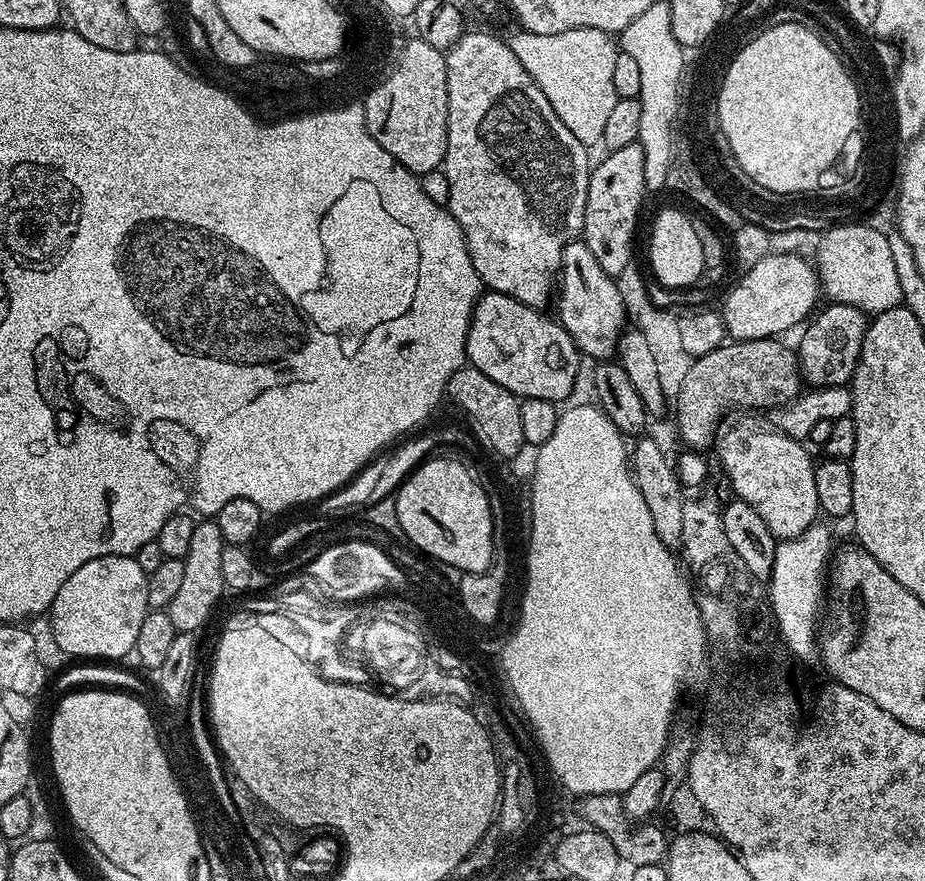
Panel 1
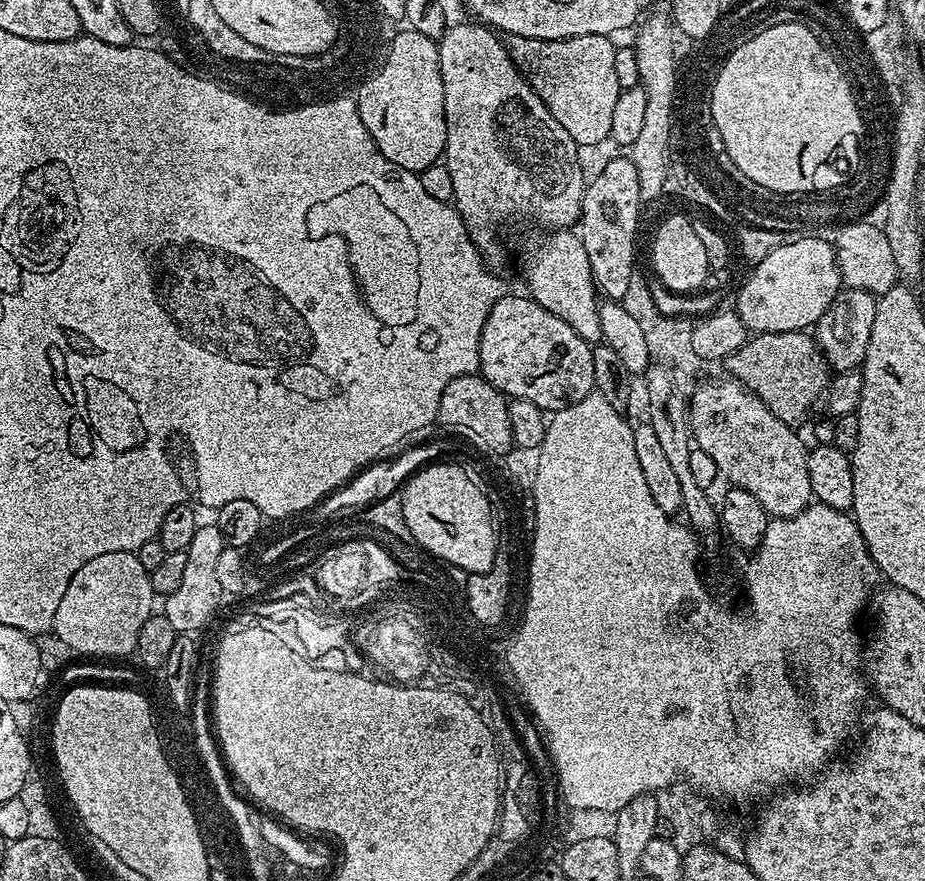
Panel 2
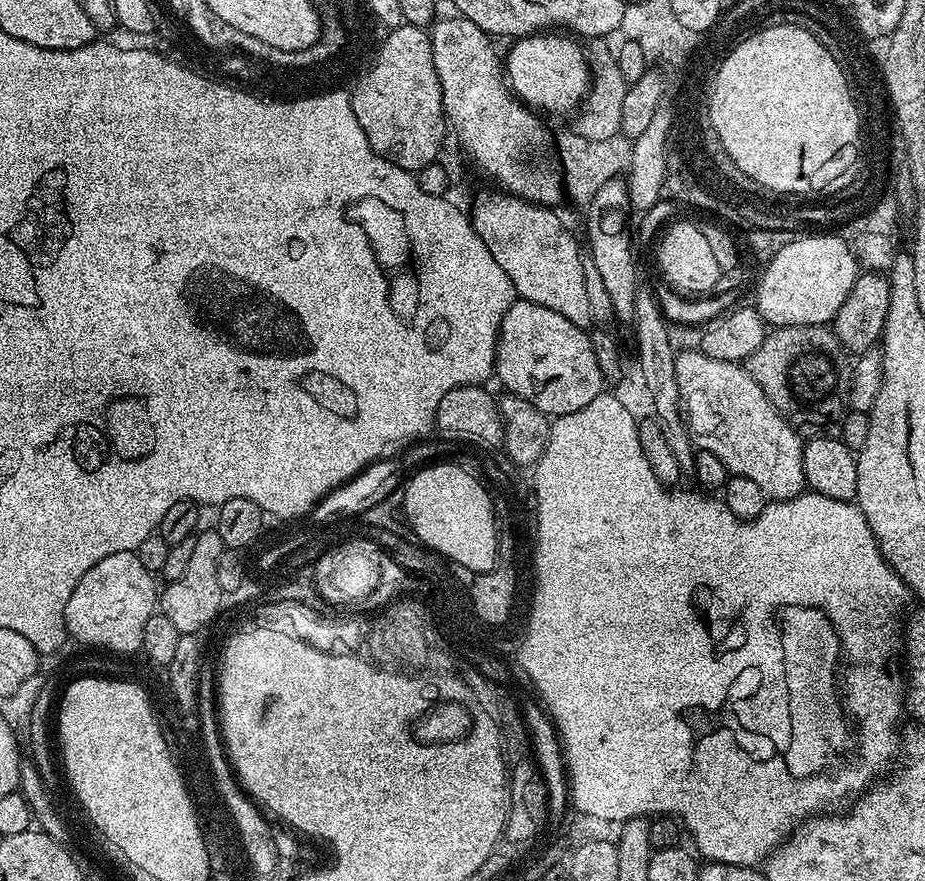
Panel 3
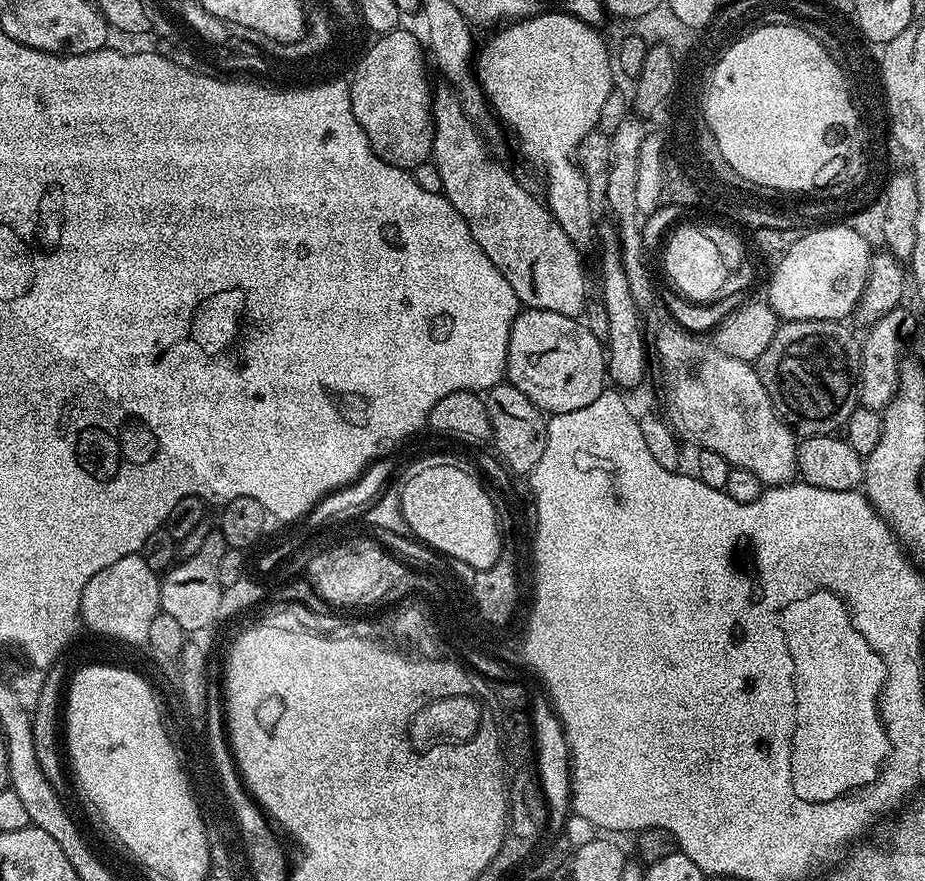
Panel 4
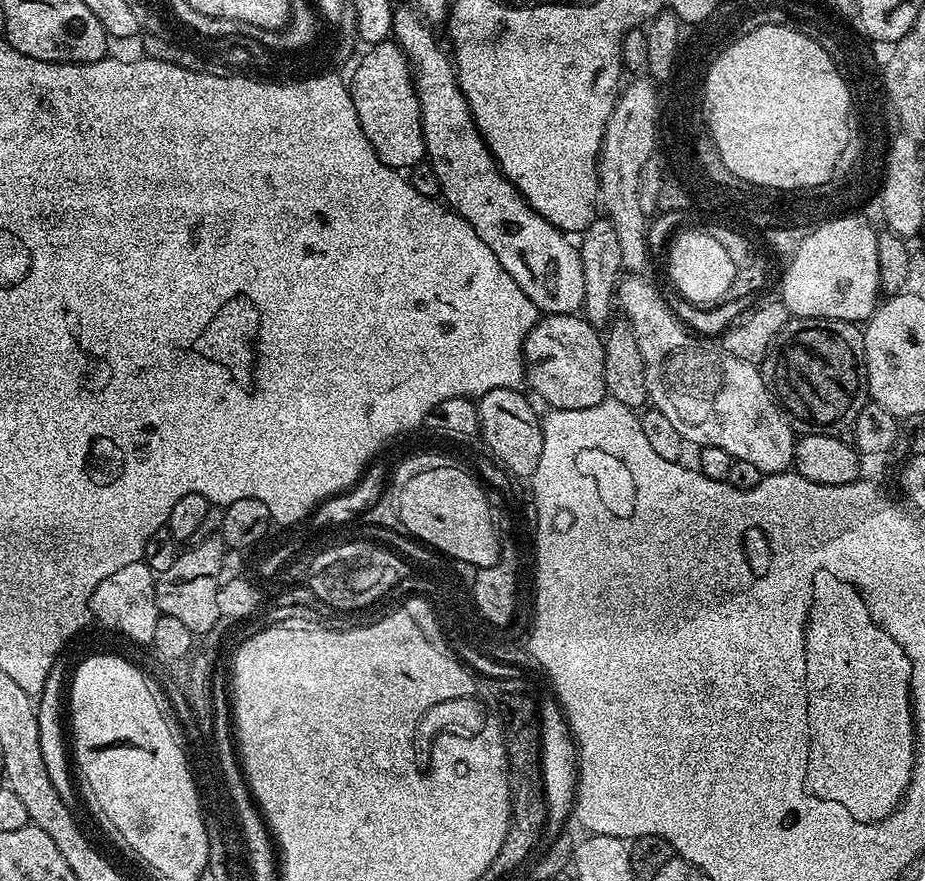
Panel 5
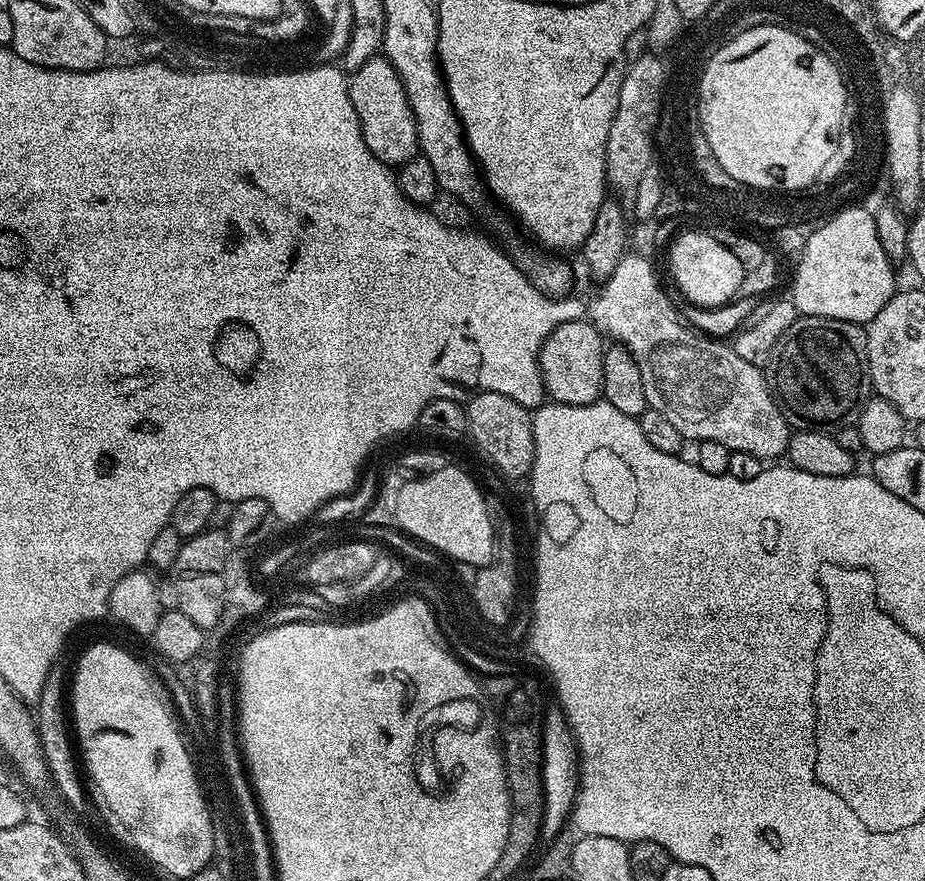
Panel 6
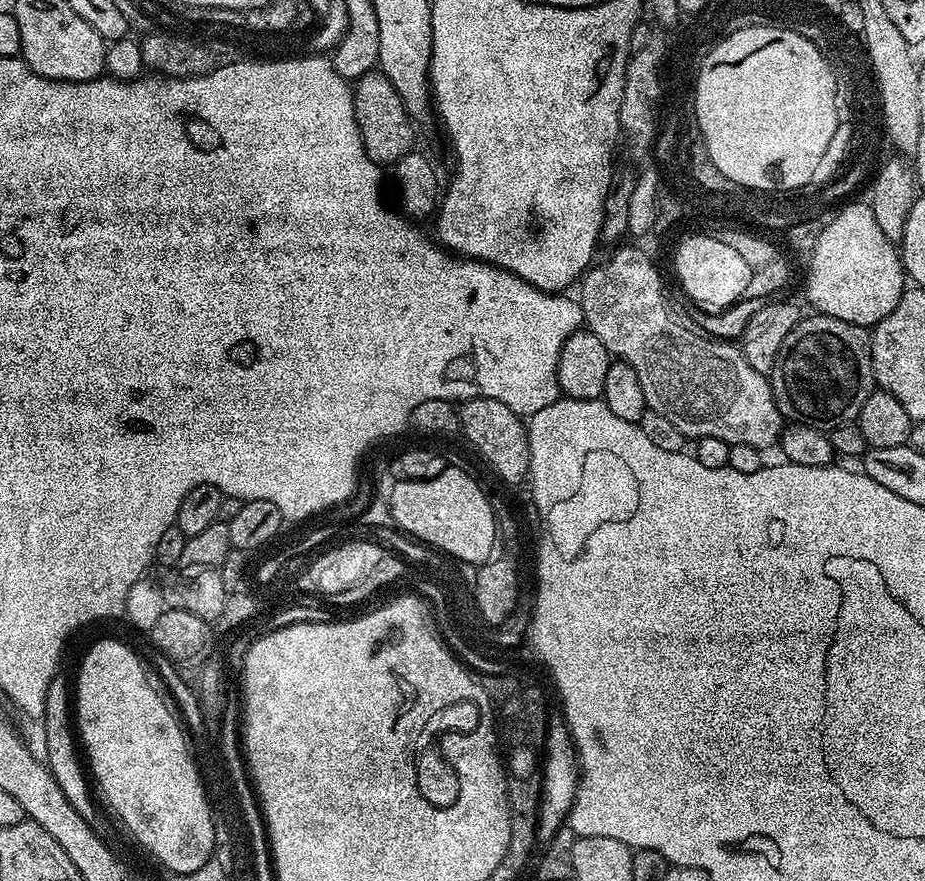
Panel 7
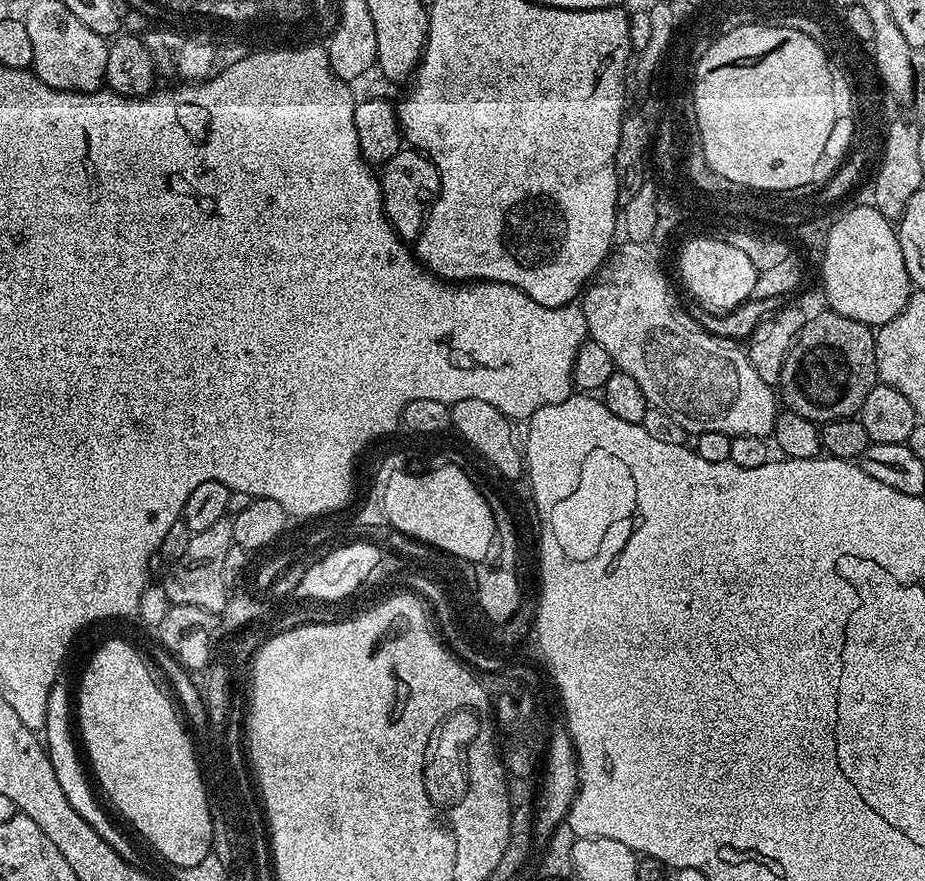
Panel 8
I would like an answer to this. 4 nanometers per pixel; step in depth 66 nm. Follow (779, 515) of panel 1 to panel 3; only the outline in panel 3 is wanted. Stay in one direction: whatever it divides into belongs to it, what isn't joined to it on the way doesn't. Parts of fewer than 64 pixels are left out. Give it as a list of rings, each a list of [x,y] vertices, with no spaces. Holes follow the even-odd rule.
[[[693,350],[675,357],[675,370],[682,408],[686,413],[688,433],[699,451],[722,458],[731,475],[751,478],[753,482],[758,482],[759,488],[764,491],[769,501],[789,500],[805,491],[802,474],[805,441],[800,440],[801,433],[768,401],[762,386],[754,382],[747,367],[739,363],[718,362],[718,358],[710,358],[705,352]]]

